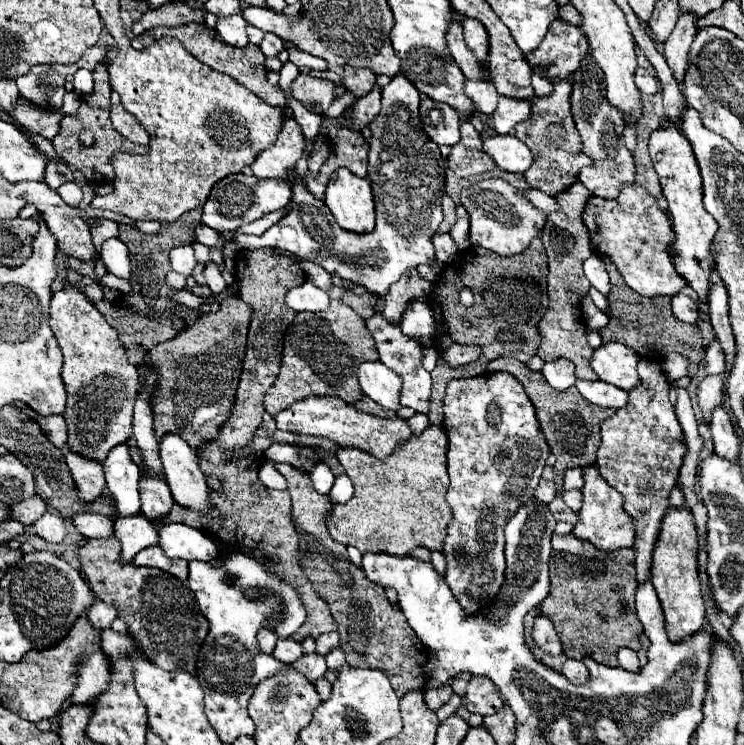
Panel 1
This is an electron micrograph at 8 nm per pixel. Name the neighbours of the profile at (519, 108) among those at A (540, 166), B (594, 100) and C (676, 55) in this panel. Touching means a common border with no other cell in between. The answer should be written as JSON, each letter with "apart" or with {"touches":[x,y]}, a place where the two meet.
{"A":{"touches":[523,120]},"B":"apart","C":"apart"}

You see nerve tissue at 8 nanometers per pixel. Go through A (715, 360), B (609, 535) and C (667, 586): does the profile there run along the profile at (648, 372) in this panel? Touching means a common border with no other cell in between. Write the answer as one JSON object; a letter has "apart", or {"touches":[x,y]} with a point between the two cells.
{"A":"apart","B":{"touches":[623,501]},"C":{"touches":[656,540]}}

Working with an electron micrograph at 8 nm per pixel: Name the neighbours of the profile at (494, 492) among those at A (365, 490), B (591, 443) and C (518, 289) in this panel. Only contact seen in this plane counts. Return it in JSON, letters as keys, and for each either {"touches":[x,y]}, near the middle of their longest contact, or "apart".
{"A":{"touches":[448,487]},"B":{"touches":[530,400]},"C":{"touches":[445,390]}}

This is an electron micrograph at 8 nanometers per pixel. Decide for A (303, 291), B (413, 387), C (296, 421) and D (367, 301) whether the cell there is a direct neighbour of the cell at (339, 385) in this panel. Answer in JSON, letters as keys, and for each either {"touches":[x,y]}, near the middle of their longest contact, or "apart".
{"A":{"touches":[316,311]},"B":{"touches":[373,340]},"C":{"touches":[317,395]},"D":{"touches":[352,309]}}

